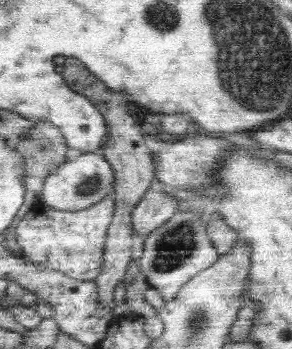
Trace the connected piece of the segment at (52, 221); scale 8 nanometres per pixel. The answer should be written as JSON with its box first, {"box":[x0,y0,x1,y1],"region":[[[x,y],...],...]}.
{"box":[18,193,117,281],"region":[[[110,193],[106,199],[90,208],[64,212],[39,201],[18,227],[18,242],[26,257],[79,281],[94,281],[101,275],[105,259],[106,236],[117,211],[115,195]]]}

